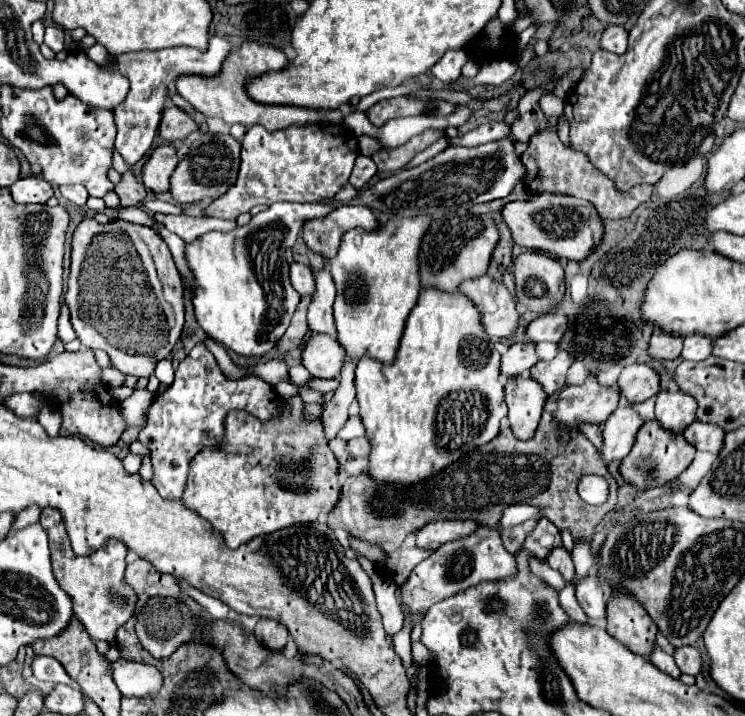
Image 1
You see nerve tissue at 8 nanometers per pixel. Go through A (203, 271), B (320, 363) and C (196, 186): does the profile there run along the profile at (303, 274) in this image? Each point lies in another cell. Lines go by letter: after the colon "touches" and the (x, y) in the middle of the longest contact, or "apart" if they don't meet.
A: touches (291, 282)
B: apart
C: apart

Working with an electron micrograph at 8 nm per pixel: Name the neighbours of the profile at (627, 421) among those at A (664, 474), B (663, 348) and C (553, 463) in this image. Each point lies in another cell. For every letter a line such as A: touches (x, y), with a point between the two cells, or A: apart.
A: touches (634, 440)
B: apart
C: touches (602, 459)

